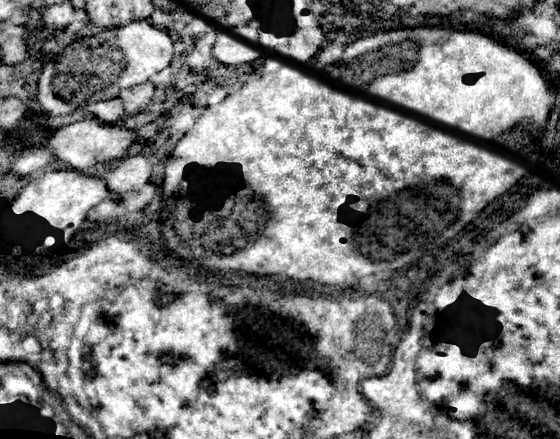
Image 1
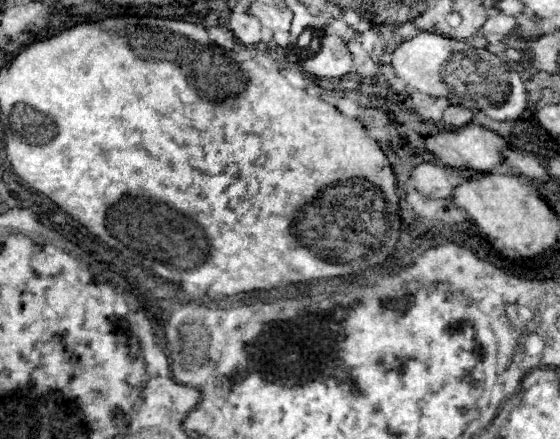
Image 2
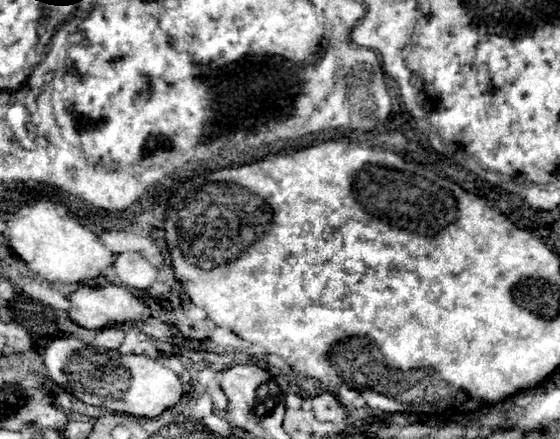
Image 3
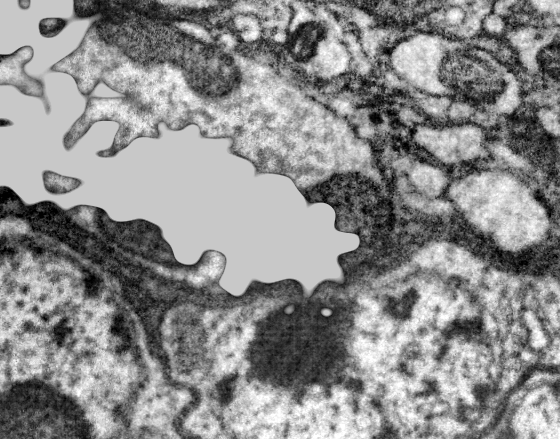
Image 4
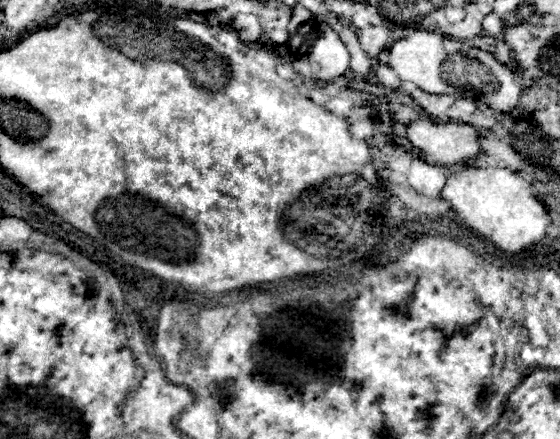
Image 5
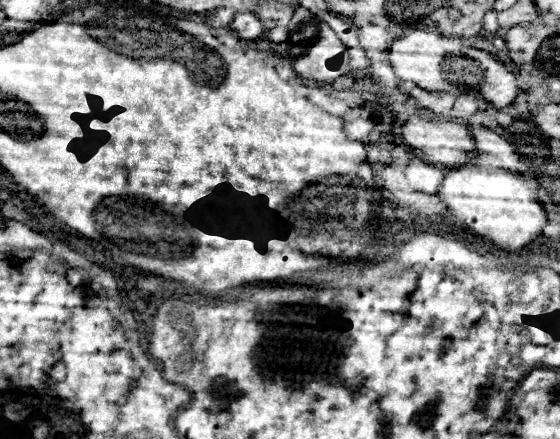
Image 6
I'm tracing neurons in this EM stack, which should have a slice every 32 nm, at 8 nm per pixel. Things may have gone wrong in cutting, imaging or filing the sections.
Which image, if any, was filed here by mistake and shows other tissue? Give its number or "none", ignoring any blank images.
none

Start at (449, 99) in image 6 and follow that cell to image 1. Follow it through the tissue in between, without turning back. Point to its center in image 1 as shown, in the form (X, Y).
(134, 98)

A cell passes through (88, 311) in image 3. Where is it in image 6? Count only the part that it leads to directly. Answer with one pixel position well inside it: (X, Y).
(448, 143)

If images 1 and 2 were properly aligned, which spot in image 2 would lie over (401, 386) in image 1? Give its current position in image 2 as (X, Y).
(162, 393)

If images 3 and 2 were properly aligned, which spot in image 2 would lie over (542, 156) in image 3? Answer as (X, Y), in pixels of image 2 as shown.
(14, 264)

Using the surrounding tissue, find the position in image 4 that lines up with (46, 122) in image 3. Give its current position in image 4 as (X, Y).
(506, 333)

